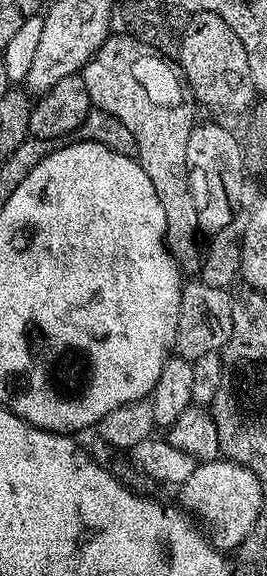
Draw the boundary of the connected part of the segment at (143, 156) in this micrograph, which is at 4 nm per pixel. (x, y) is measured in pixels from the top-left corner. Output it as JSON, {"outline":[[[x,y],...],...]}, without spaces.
{"outline":[[[121,35],[107,36],[80,75],[84,78],[84,86],[88,86],[91,105],[97,111],[120,118],[120,122],[128,126],[132,138],[136,138],[138,165],[148,174],[166,215],[166,248],[178,265],[179,273],[194,278],[202,271],[204,255],[200,244],[198,248],[200,233],[188,170],[188,138],[196,123],[196,101],[181,67],[173,59],[132,35]]]}

